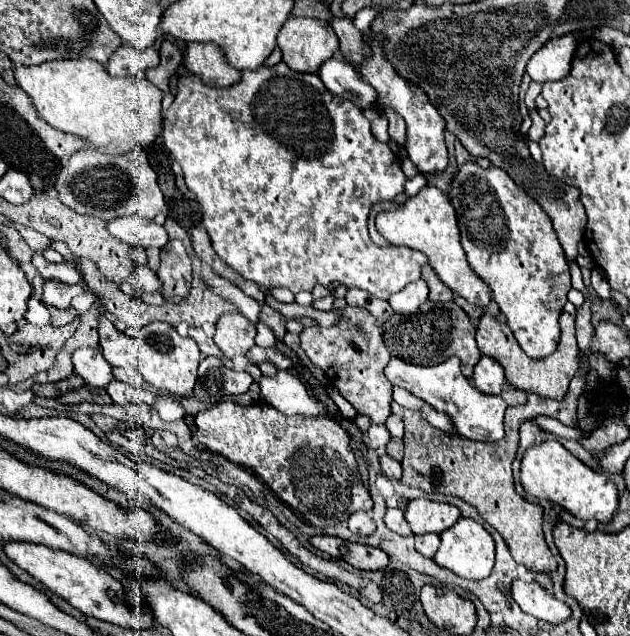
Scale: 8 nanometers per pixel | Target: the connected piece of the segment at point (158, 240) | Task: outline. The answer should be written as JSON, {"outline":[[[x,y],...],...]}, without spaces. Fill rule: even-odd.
{"outline":[[[121,217],[121,219],[113,219],[107,223],[107,229],[113,237],[117,237],[119,241],[125,241],[131,249],[133,247],[165,247],[169,237],[167,231],[147,219],[141,217]]]}

